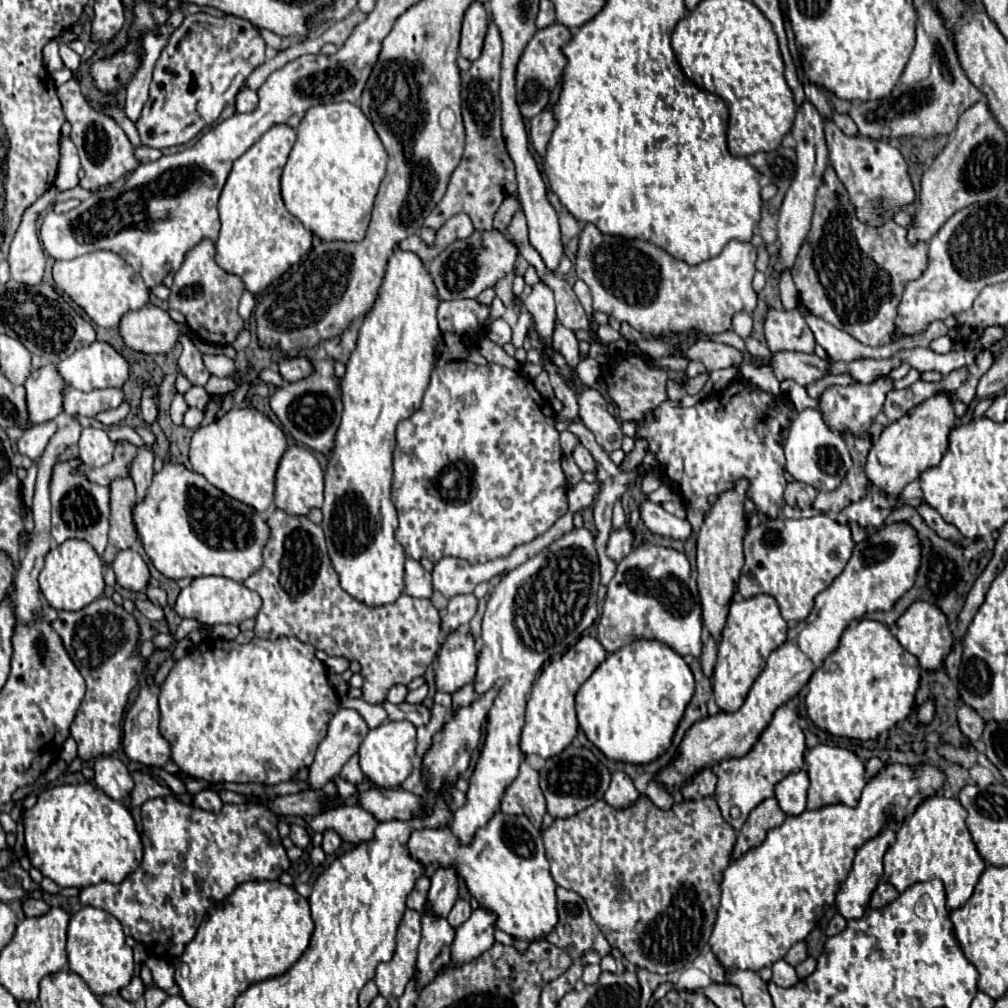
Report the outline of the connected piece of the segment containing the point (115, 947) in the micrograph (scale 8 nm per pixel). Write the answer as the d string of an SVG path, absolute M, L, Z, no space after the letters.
M84 906L80 908L68 924L68 966L72 972L82 976L90 990L96 996L104 994L114 994L122 990L126 984L130 984L132 974L134 974L134 958L132 958L132 948L126 944L122 932L122 924L114 920L108 912L94 908L94 906Z

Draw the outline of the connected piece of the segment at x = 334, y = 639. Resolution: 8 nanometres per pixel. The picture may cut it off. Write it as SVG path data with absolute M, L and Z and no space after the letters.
M274 510L268 516L268 526L272 528L268 544L264 548L264 566L244 580L244 586L258 592L262 598L262 608L256 614L254 634L264 640L276 640L278 636L294 636L306 644L312 644L318 650L324 650L328 656L344 656L348 660L358 660L364 676L362 698L370 704L380 704L386 700L386 692L394 684L408 686L414 678L424 676L426 668L434 660L440 642L440 612L432 606L430 600L418 600L408 594L402 594L396 602L384 606L368 606L358 602L348 592L342 590L338 574L328 558L324 532L318 524L310 522L306 516L290 516L282 510Z

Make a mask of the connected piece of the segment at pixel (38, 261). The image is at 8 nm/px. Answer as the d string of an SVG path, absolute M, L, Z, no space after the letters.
M52 186L22 214L22 222L14 234L14 240L10 244L10 256L8 256L10 276L16 282L24 282L30 286L42 282L46 256L38 238L38 220L54 204L56 194L58 188Z

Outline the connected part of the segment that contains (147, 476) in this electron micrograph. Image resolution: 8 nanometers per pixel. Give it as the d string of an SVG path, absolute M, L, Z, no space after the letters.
M138 448L138 456L136 456L136 460L134 460L132 468L130 468L130 476L132 476L132 480L134 480L138 500L144 500L146 490L148 490L148 486L152 484L152 476L154 476L152 462L154 462L152 450L148 450L148 448Z

